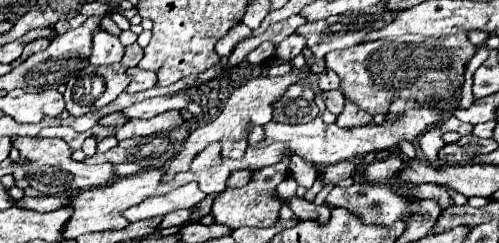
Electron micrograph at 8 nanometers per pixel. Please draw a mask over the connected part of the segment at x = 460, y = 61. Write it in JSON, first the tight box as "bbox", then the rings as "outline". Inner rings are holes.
{"bbox":[325,33,477,115],"outline":[[[461,33],[461,35],[449,35],[449,37],[431,37],[423,41],[421,45],[419,43],[397,43],[397,41],[369,41],[369,43],[361,43],[355,47],[331,51],[325,55],[325,63],[327,63],[327,69],[339,75],[341,79],[339,91],[345,95],[345,99],[357,101],[357,107],[361,107],[363,111],[371,115],[377,115],[377,113],[389,113],[389,105],[399,97],[411,99],[417,105],[423,105],[427,99],[431,101],[453,99],[453,95],[457,95],[465,83],[463,75],[467,67],[463,65],[467,65],[475,53],[477,53],[477,47],[467,39],[465,33]]]}

